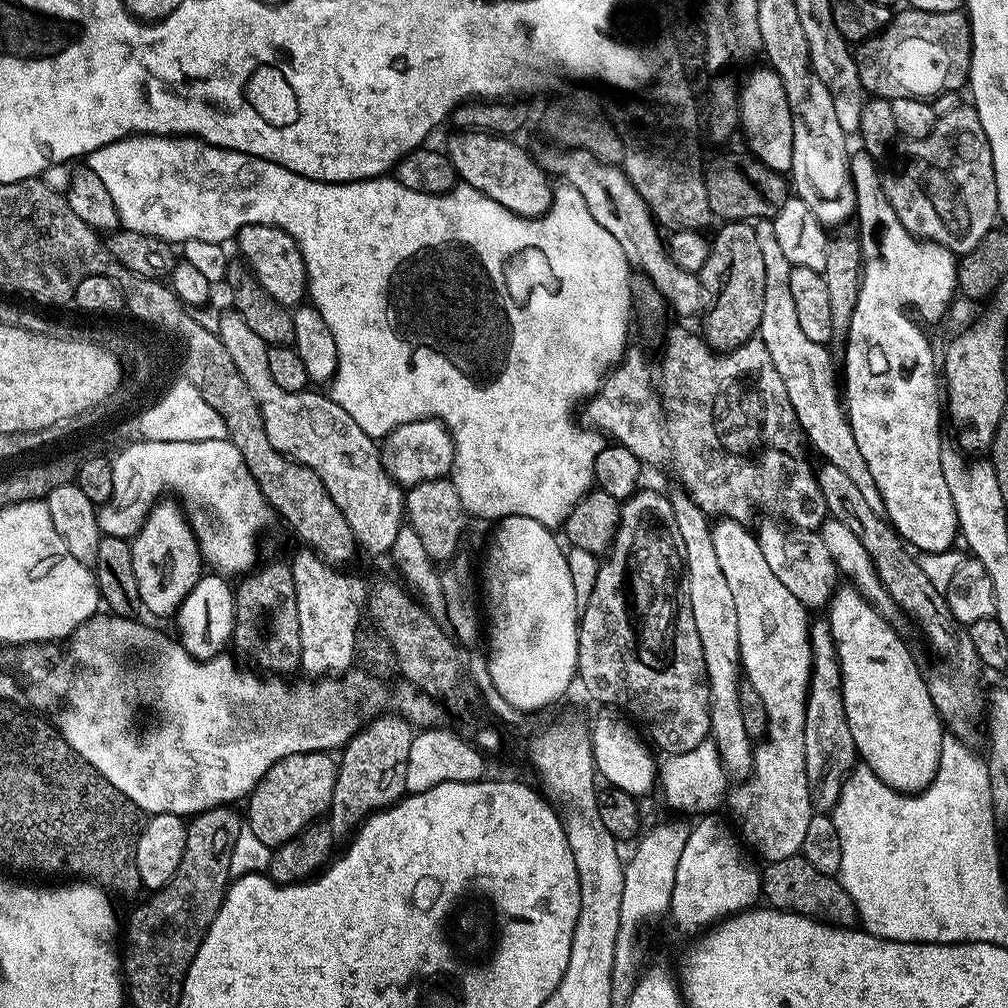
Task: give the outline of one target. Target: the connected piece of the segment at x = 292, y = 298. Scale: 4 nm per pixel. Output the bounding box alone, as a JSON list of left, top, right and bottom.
[234,224,308,310]

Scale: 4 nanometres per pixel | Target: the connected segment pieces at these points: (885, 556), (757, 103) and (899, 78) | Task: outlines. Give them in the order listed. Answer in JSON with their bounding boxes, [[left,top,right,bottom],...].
[[816,463,986,746],[739,70,794,173],[858,7,972,100]]

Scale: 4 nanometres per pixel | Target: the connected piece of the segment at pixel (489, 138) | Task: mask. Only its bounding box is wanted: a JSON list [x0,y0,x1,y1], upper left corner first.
[446,130,554,218]

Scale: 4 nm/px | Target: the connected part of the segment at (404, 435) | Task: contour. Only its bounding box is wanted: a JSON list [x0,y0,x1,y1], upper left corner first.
[382,420,456,489]

